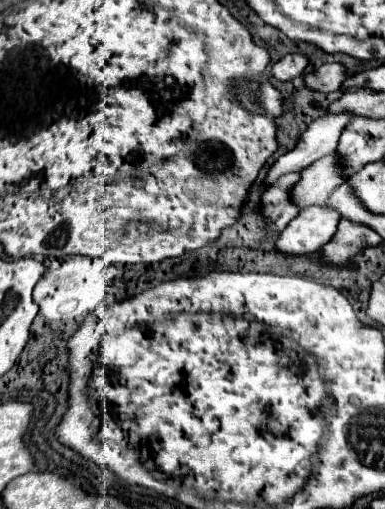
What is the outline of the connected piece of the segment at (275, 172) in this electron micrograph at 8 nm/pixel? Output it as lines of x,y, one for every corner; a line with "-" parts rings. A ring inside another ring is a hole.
323,113
319,115
307,131
301,135
297,145
281,155
269,169
267,183
277,181
283,173
301,171
311,161
317,161
319,157
325,157
327,153
333,153
337,149
337,141
345,125
351,121
351,113

